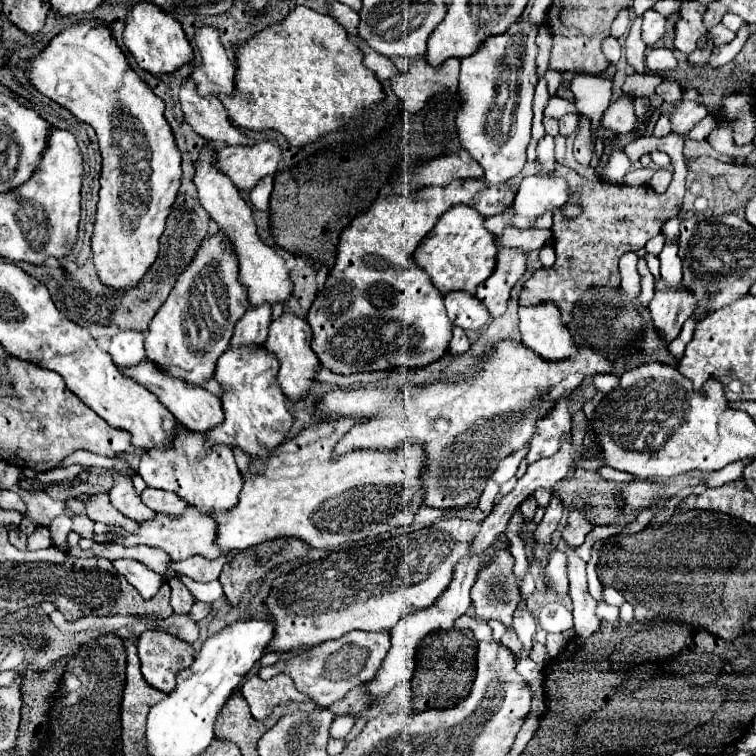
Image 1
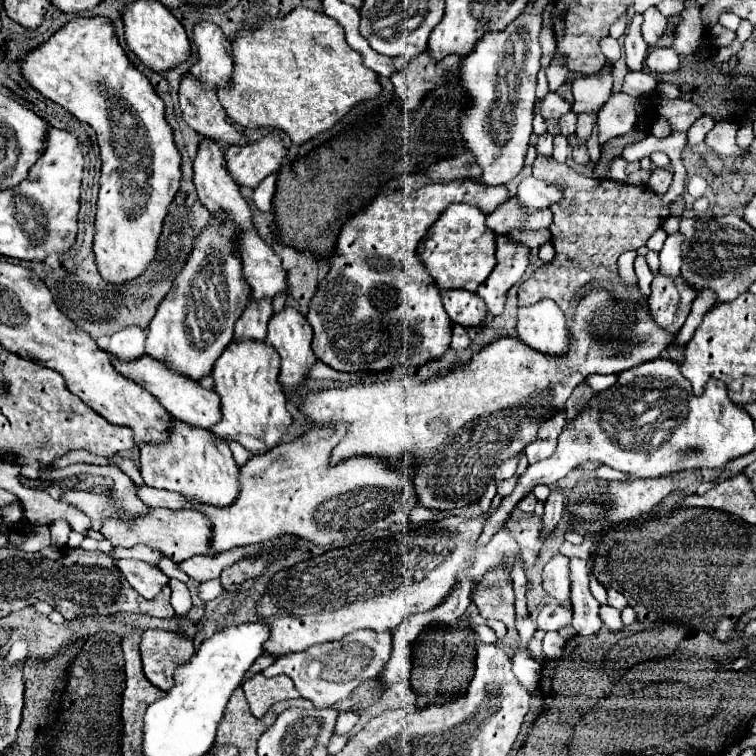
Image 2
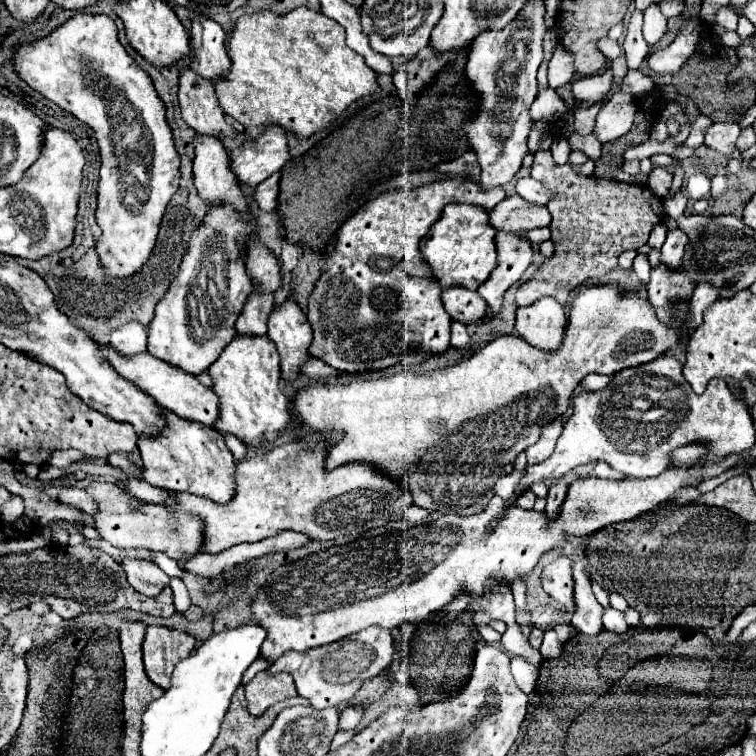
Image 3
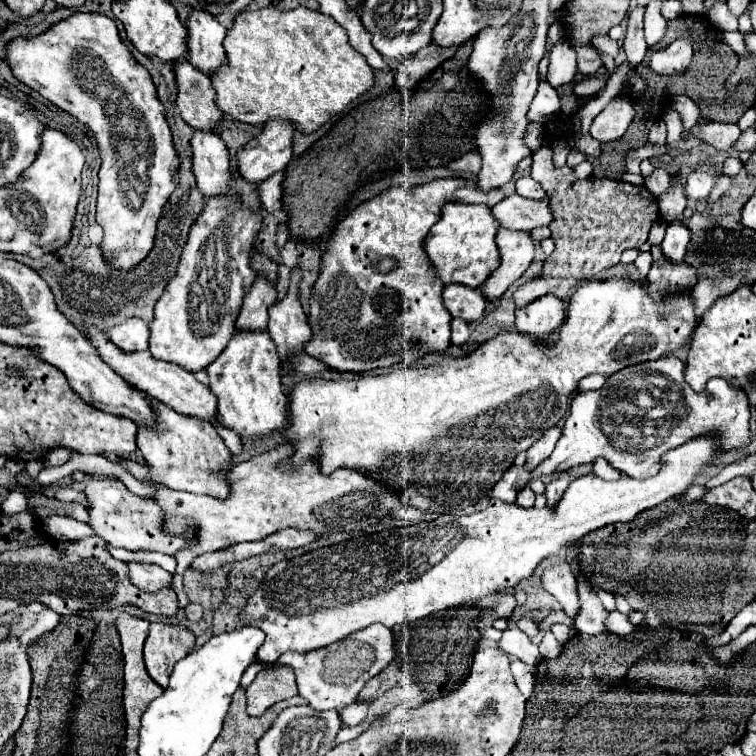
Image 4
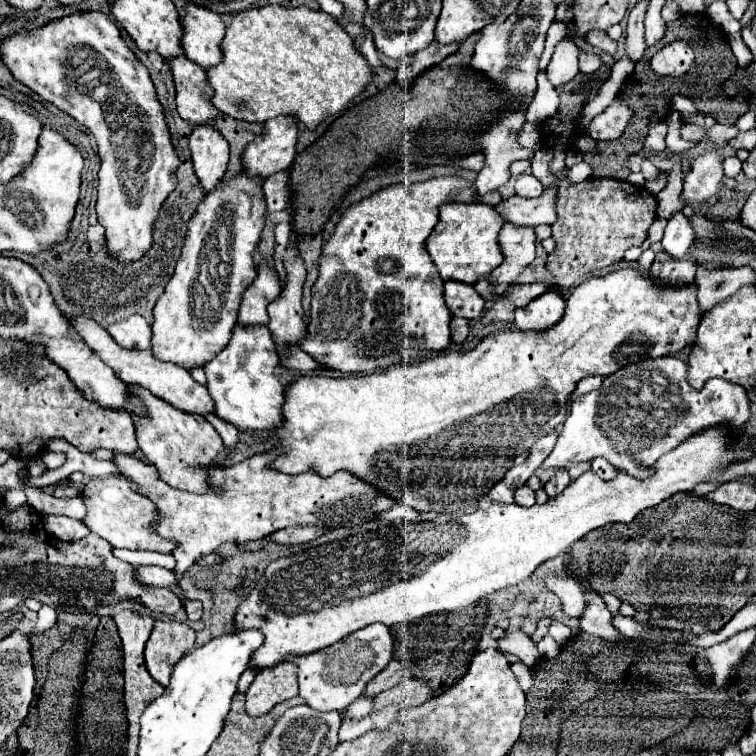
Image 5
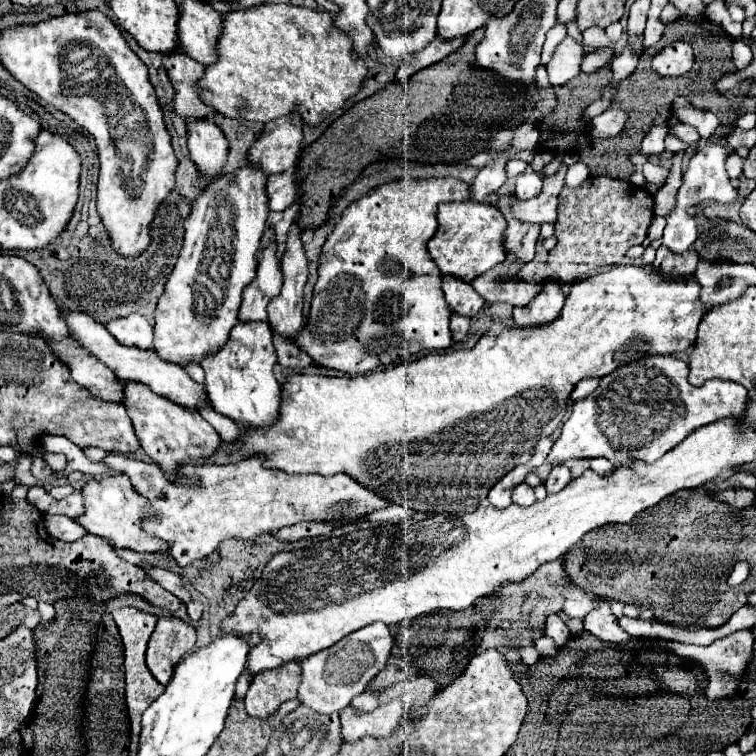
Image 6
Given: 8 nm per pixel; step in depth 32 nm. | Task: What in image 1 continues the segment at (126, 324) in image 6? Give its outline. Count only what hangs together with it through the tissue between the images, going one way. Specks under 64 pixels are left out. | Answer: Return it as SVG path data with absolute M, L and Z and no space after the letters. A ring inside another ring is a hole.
M122 330L112 336L108 354L118 366L134 366L146 358L144 334L140 330Z

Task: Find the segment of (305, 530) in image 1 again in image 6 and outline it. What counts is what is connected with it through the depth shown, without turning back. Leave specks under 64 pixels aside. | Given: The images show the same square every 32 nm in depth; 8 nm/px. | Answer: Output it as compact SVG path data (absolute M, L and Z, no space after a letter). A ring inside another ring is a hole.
M110 454L102 462L126 474L134 490L150 502L150 514L142 518L142 528L168 542L170 554L180 566L212 554L226 538L254 538L262 532L276 532L284 526L310 520L354 522L370 510L388 506L384 498L360 486L348 474L336 474L332 478L320 474L290 476L282 470L264 470L262 458L258 456L228 466L188 464L178 472L178 484L170 482L160 466L148 462L118 454Z

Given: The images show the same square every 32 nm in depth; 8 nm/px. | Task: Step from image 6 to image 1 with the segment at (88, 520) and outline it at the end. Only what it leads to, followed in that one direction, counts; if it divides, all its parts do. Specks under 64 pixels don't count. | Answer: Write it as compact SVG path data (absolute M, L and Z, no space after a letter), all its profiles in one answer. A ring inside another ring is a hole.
M188 506L186 512L178 518L156 512L152 520L144 520L140 522L140 528L136 532L126 532L122 526L108 526L108 534L116 534L116 538L112 540L114 544L122 544L122 546L136 546L136 544L146 544L146 546L154 546L154 548L162 548L172 560L186 560L190 556L204 556L204 558L218 558L222 556L222 550L216 548L214 536L216 536L216 524L210 516L194 510L194 506Z

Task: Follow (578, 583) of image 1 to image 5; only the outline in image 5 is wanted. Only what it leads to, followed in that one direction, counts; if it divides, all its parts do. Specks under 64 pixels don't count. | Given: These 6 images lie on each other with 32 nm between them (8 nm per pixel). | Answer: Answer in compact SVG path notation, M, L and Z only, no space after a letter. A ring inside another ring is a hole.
M586 590L586 598L590 602L588 610L580 618L580 628L592 636L600 636L604 640L624 640L626 636L612 626L612 612L604 604L604 600L594 594L592 590Z

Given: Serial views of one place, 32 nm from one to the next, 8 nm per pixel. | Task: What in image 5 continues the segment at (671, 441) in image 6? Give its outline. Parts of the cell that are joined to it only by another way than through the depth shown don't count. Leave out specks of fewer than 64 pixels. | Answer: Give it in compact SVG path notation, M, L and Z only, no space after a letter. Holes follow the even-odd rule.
M666 356L666 358L646 358L646 362L634 362L622 370L606 376L598 390L572 402L570 414L562 426L558 442L542 466L544 468L566 468L566 464L570 464L570 462L582 462L582 460L590 462L590 460L602 456L614 468L626 470L626 472L634 474L636 478L642 478L640 466L652 466L662 454L676 448L688 436L692 436L708 426L726 422L726 424L730 424L734 434L742 436L744 424L750 418L746 390L742 390L742 386L730 384L722 378L710 380L702 390L694 390L686 382L686 370L688 370L688 366L680 358Z

